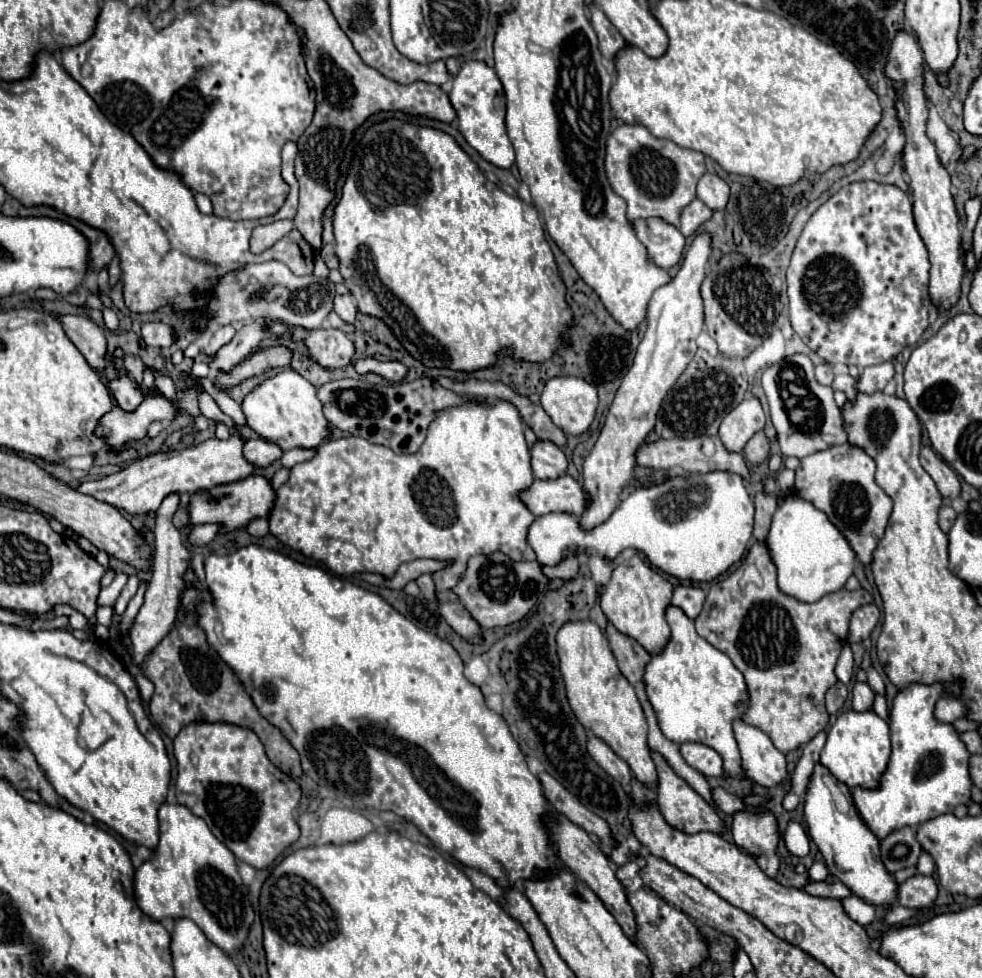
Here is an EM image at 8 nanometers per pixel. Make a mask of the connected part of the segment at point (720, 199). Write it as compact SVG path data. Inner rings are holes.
M703 174L697 184L697 198L711 210L725 210L729 202L729 184L717 174Z

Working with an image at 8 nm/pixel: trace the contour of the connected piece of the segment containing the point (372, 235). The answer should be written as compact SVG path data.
M385 120L381 124L373 124L363 134L355 160L349 168L343 186L343 196L335 206L333 228L335 228L335 250L341 260L339 272L343 274L347 288L355 296L359 312L383 320L391 328L393 336L403 344L403 348L423 366L477 372L495 366L497 352L501 352L501 348L511 348L513 360L535 364L549 360L549 356L557 352L557 340L561 340L561 328L569 324L569 304L565 304L567 288L559 274L553 250L545 238L543 222L539 220L539 214L533 206L525 204L517 196L505 194L501 188L487 182L477 164L457 146L457 142L449 134L435 128L413 126L401 120Z

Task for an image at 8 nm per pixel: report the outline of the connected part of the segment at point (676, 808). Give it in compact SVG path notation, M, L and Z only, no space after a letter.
M653 754L653 760L657 764L657 774L659 774L659 788L657 788L657 794L659 794L659 810L665 818L665 822L671 826L671 828L677 828L679 832L685 832L685 834L697 834L697 832L713 832L713 834L725 834L727 832L727 826L725 822L719 818L719 814L715 812L713 806L709 806L695 790L691 790L687 786L687 782L683 778L679 778L669 766L667 762L659 756L659 754Z

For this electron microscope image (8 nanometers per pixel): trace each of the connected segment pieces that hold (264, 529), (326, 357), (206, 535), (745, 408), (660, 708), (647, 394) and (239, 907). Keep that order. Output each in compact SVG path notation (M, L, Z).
M257 518L257 520L251 520L247 524L247 532L255 538L263 538L267 532L269 532L269 524L267 524L267 518Z
M287 326L287 334L295 342L305 342L307 356L327 370L345 368L355 354L355 344L351 338L337 328L305 330Z
M201 524L201 526L195 526L193 532L189 534L189 542L195 544L195 546L203 546L207 542L211 542L219 530L223 528L223 524Z
M757 398L743 400L737 408L733 408L719 426L719 438L729 452L741 452L747 440L763 430L765 414Z
M669 606L665 610L667 624L671 626L669 644L661 654L651 654L645 668L647 696L655 708L663 734L677 742L699 742L713 748L725 764L725 776L745 778L741 768L741 752L733 736L733 722L741 720L749 708L749 690L743 674L733 666L729 656L713 648L695 630L695 624L681 612Z
M697 234L691 248L685 254L685 260L677 276L669 284L653 292L647 312L647 330L637 348L635 362L623 378L623 384L619 386L615 400L609 408L609 414L605 418L601 436L583 464L583 486L585 492L591 494L591 504L581 514L581 526L587 530L605 522L617 508L625 484L633 478L633 468L637 464L637 448L645 442L645 438L655 426L661 400L673 388L675 380L683 374L683 370L697 352L695 340L703 328L703 300L699 294L699 286L705 278L705 264L709 254L709 236Z
M163 804L159 808L159 824L159 846L153 852L153 858L135 870L135 898L139 908L155 922L161 922L163 918L189 918L225 954L235 954L243 948L243 942L247 942L247 936L255 920L255 912L249 902L249 888L243 884L239 876L233 852L211 834L203 818L195 816L189 808L181 804Z

